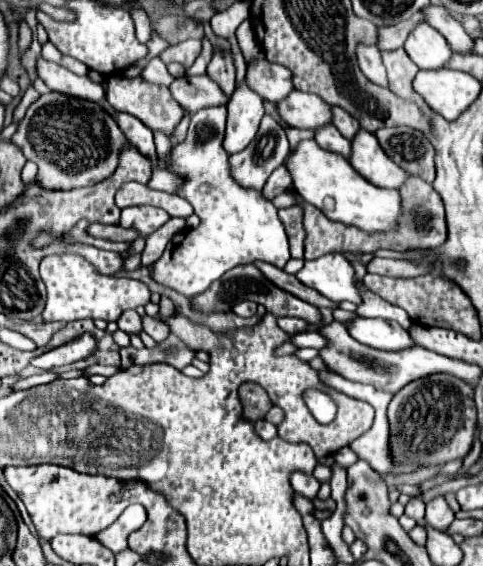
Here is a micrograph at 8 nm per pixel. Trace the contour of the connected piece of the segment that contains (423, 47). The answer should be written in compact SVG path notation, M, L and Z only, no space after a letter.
M420 23L404 43L406 53L420 69L442 69L452 57L452 49L446 39L428 23Z

